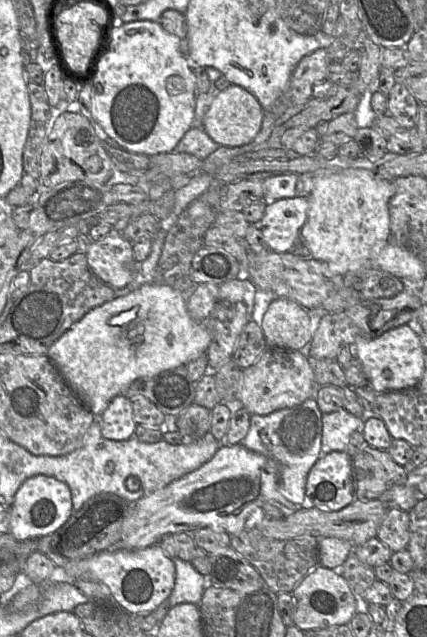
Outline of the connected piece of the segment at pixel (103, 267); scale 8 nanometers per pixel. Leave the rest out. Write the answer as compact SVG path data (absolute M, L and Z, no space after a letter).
M114 229L102 240L92 242L85 256L94 274L115 290L128 286L138 271L133 244Z

